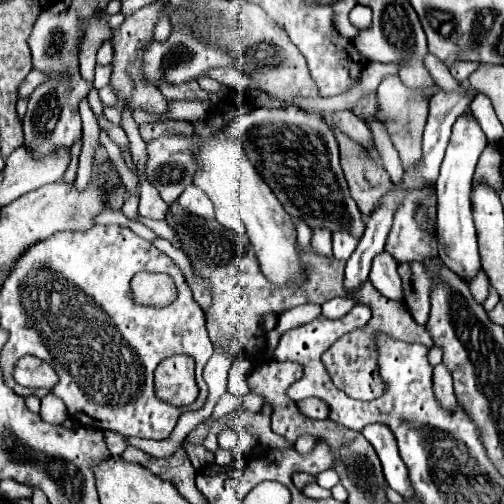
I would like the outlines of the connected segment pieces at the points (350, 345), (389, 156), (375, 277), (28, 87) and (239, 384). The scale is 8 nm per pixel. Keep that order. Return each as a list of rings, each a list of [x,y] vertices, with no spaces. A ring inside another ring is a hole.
[[[359,330],[356,331],[356,339],[353,333],[348,333],[337,340],[322,356],[325,365],[335,386],[354,399],[370,401],[380,397],[384,392],[384,384],[380,384],[380,378],[376,376],[376,350],[372,338],[359,339]]]
[[[370,117],[367,124],[371,129],[375,147],[385,170],[394,184],[399,184],[404,173],[399,154],[393,146],[387,129],[379,120]]]
[[[382,252],[374,258],[368,278],[382,296],[396,302],[404,302],[404,288],[396,268],[398,268],[398,262],[388,252]]]
[[[35,69],[30,71],[30,74],[24,78],[24,82],[20,84],[20,88],[18,88],[18,98],[28,98],[28,94],[38,86],[38,82],[40,80],[44,80],[44,74],[42,72],[36,72]]]
[[[244,356],[232,364],[230,376],[228,376],[228,392],[230,394],[234,394],[238,398],[244,398],[244,394],[250,394],[250,388],[248,388],[248,370],[250,368],[252,368],[252,364]]]

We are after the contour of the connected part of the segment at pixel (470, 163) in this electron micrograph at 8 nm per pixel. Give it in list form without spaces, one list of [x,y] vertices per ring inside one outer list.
[[[470,112],[462,114],[452,128],[452,138],[450,138],[444,162],[440,166],[440,176],[436,180],[436,200],[438,200],[436,234],[440,236],[440,258],[448,264],[452,272],[456,272],[466,282],[480,270],[480,254],[476,244],[476,228],[472,220],[470,192],[472,192],[472,174],[476,168],[476,162],[486,146],[488,146],[488,140],[478,120]]]

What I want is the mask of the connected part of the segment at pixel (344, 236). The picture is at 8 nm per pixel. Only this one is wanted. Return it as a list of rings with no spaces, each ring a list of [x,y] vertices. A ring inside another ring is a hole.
[[[332,232],[332,244],[334,244],[334,256],[340,260],[348,260],[358,246],[358,238],[350,232]]]

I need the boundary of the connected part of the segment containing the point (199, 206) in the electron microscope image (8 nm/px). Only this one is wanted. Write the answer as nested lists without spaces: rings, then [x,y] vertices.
[[[190,184],[178,198],[178,202],[182,204],[182,208],[186,212],[192,212],[196,216],[202,218],[214,218],[214,206],[212,200],[206,196],[206,192],[202,188],[198,188],[196,184]]]

